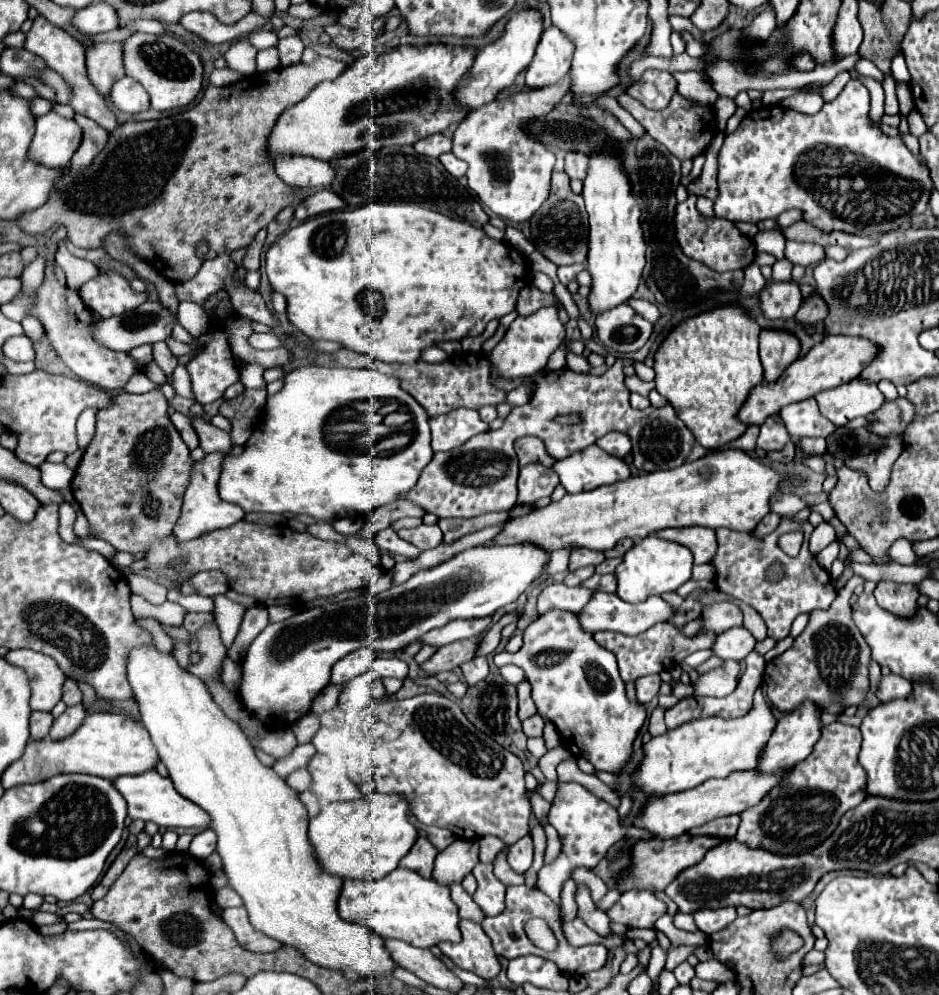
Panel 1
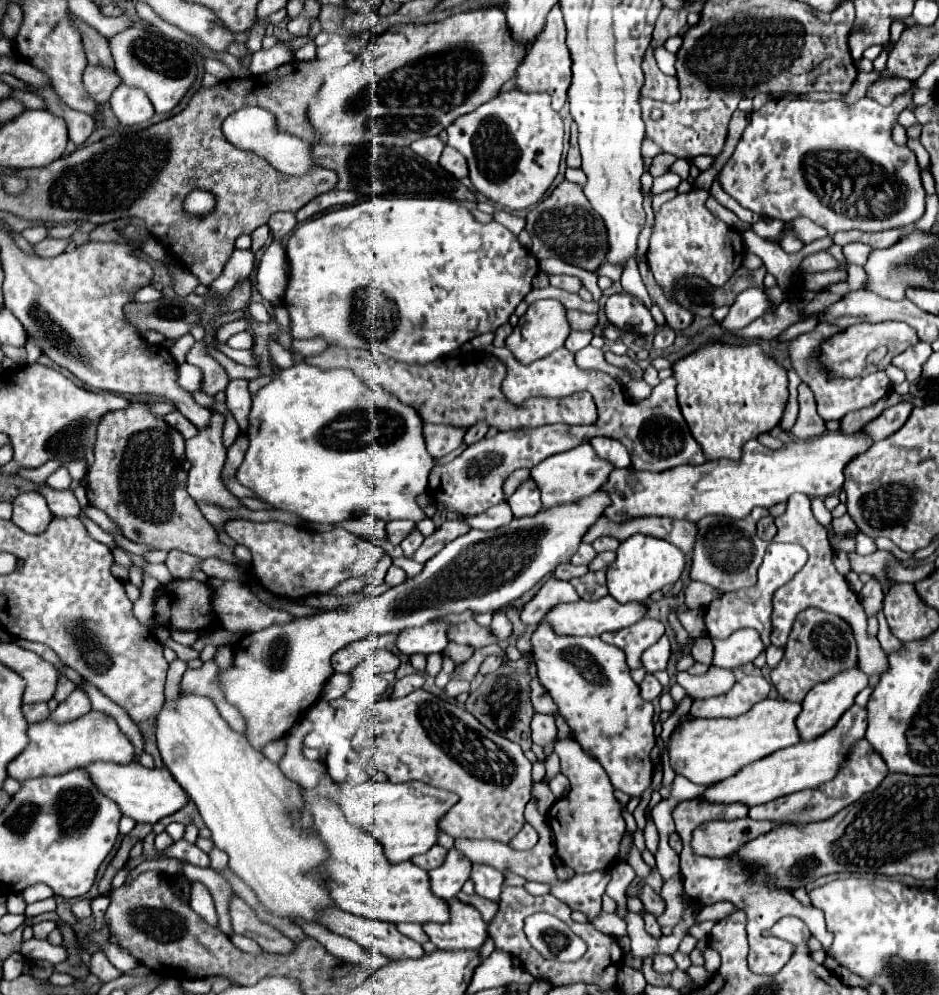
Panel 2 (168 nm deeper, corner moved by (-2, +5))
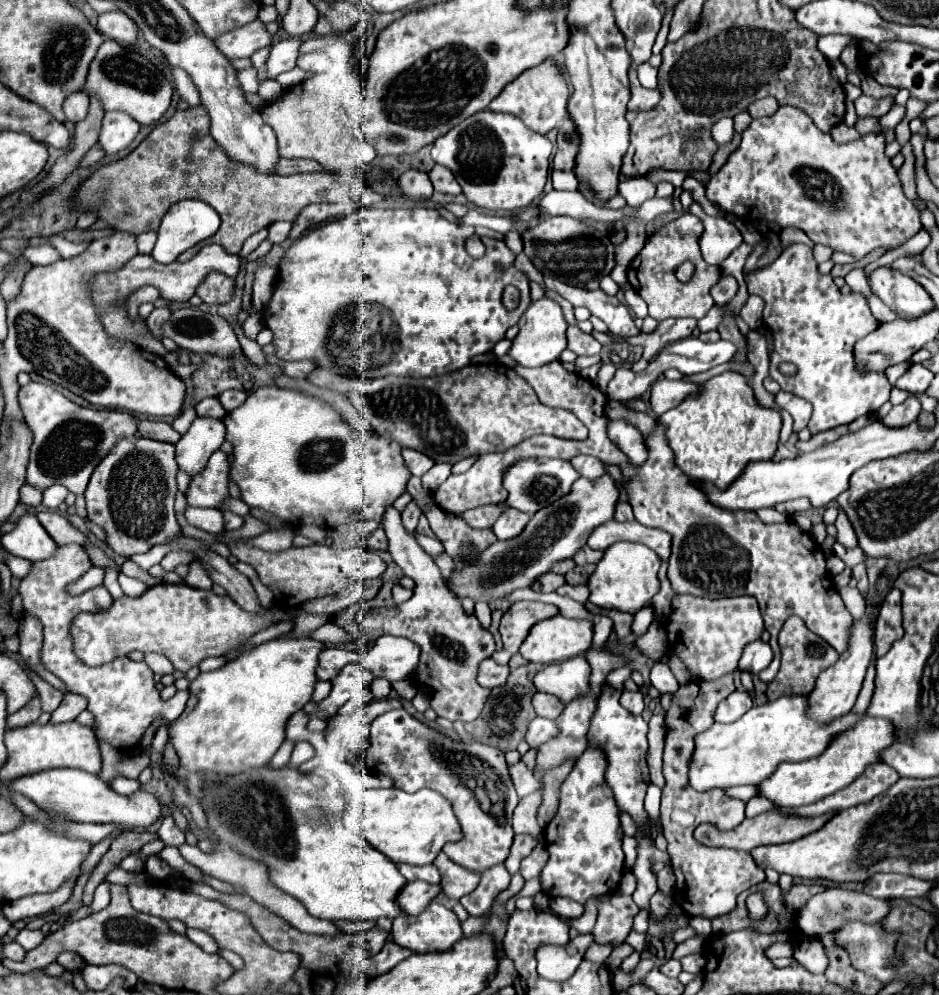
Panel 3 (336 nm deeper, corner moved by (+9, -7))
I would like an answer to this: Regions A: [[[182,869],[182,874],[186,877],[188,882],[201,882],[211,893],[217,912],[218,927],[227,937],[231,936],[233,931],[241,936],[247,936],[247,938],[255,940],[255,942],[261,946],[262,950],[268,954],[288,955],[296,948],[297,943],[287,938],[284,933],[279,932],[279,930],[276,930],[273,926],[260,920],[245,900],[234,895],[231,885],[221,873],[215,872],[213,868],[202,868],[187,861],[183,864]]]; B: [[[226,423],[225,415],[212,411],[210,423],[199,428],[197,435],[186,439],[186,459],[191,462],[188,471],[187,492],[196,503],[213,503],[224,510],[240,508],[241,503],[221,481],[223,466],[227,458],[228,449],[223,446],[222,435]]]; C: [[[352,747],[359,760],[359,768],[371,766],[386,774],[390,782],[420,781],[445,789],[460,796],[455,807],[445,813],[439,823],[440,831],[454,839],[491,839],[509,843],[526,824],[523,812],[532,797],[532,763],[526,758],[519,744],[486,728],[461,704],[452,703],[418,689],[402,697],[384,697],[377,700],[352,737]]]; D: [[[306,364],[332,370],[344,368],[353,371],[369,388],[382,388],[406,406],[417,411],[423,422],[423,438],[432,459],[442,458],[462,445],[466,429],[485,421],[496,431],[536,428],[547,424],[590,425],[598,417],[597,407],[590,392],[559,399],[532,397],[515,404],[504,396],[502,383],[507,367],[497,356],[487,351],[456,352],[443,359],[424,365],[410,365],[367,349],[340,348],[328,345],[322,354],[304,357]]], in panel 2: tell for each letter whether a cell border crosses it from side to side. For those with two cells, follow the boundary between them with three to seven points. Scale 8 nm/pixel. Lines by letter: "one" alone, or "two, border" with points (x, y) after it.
A: two, border (233, 894), (227, 907), (230, 926), (233, 930)
B: one
C: one
D: two, border (423, 425), (425, 423), (442, 423), (465, 429)

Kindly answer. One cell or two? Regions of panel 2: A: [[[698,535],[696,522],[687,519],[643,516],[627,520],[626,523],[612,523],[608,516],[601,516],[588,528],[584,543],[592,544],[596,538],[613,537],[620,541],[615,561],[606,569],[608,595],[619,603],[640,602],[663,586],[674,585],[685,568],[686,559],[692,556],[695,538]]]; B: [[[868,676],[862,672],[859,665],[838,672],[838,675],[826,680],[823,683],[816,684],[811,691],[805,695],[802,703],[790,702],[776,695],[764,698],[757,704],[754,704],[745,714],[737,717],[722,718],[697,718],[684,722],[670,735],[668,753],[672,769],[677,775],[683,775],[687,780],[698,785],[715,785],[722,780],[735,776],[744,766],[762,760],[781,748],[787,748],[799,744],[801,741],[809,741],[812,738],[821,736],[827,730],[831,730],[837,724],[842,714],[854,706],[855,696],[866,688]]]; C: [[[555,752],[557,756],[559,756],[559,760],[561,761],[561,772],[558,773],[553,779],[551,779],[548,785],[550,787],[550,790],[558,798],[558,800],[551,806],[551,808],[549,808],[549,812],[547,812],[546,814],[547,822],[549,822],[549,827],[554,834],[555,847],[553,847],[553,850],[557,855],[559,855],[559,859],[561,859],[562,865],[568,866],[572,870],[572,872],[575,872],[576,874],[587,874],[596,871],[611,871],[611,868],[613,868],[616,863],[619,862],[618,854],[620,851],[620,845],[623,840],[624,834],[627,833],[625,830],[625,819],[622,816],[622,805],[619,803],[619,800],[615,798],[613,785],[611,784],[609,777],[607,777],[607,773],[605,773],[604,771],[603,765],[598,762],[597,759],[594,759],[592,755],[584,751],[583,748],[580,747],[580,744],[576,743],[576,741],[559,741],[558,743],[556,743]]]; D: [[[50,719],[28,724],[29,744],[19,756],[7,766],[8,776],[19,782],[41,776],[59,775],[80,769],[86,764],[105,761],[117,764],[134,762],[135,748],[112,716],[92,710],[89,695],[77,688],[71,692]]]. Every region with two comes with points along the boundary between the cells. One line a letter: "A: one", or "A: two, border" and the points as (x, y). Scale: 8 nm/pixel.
A: two, border (620, 541), (637, 532), (644, 533), (666, 539), (685, 555)
B: two, border (802, 703), (795, 721), (802, 740)
C: two, border (561, 771), (568, 779), (570, 786), (567, 792), (558, 799)
D: two, border (91, 710), (83, 713), (76, 719), (63, 723), (49, 719)

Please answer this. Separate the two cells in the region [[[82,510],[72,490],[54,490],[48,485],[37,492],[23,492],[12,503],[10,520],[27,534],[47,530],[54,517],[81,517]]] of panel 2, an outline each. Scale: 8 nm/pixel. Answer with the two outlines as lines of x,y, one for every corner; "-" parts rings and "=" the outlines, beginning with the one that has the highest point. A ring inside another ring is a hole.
44,484
40,494
47,501
53,517
81,517
82,510
72,490
54,490
=
40,491
23,492
12,503
10,520
27,534
36,535
45,532
53,518
47,501

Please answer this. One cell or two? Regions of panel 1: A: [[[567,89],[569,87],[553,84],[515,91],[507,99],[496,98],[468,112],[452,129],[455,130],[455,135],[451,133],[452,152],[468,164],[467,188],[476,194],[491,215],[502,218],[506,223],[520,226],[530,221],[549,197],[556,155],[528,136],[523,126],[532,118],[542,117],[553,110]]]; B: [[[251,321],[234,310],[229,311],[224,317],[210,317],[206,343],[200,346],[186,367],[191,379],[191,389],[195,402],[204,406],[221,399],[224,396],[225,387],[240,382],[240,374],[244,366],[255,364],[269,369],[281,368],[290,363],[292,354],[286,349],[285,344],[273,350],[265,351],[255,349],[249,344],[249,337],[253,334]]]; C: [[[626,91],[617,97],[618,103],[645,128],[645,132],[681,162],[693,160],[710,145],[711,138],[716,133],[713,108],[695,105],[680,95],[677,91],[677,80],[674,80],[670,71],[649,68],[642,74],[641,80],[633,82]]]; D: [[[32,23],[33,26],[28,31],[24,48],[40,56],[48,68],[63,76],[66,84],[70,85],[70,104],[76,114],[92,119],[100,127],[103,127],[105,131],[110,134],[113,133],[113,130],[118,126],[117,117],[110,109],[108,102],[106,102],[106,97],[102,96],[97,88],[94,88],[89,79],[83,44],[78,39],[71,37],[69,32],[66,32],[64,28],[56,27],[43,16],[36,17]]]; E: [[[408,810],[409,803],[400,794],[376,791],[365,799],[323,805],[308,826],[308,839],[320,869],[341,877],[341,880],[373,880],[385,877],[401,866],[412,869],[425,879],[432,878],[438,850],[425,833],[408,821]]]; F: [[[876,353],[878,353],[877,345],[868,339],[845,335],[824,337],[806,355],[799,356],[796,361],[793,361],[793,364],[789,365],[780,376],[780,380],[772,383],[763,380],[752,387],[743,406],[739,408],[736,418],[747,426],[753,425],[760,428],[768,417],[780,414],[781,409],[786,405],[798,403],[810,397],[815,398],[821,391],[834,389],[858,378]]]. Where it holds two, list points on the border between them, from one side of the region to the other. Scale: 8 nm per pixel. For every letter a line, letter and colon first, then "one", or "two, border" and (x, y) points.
A: one
B: one
C: two, border (677, 91), (671, 97), (666, 107), (660, 109), (649, 108), (626, 93)
D: one
E: two, border (419, 831), (412, 847), (398, 861), (398, 865)
F: one

